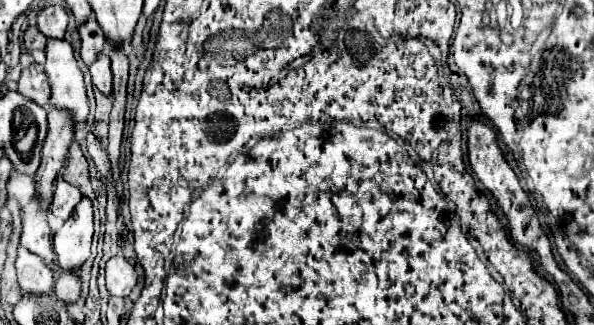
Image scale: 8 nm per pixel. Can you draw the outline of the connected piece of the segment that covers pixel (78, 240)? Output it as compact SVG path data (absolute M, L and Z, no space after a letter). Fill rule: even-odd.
M83 198L77 210L53 238L57 260L63 270L77 270L83 266L83 262L91 254L91 236L93 236L93 208L91 200Z

